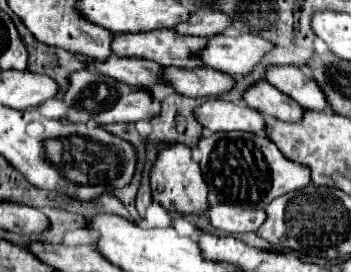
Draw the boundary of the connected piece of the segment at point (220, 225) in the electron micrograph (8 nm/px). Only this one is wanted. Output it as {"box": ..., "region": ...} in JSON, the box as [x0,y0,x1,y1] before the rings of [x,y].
{"box":[209,204,267,234],"region":[[[217,204],[209,208],[209,218],[211,224],[225,234],[243,234],[257,232],[267,214],[263,210],[241,210],[237,206]]]}

